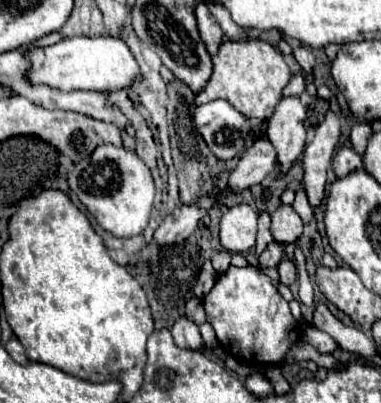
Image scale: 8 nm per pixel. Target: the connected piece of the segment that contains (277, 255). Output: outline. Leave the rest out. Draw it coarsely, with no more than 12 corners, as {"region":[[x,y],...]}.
{"region":[[272,242],[260,256],[258,268],[276,268],[282,246]]}

